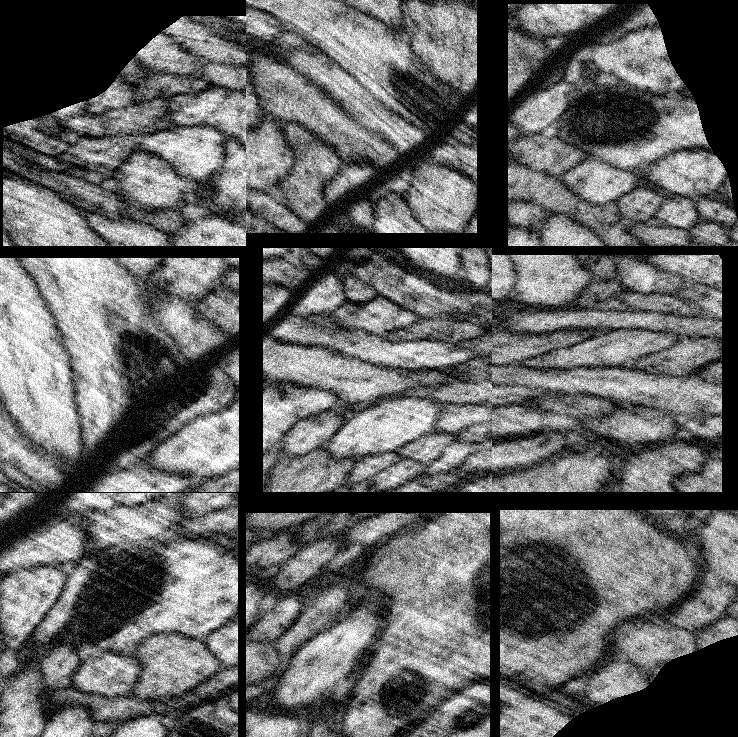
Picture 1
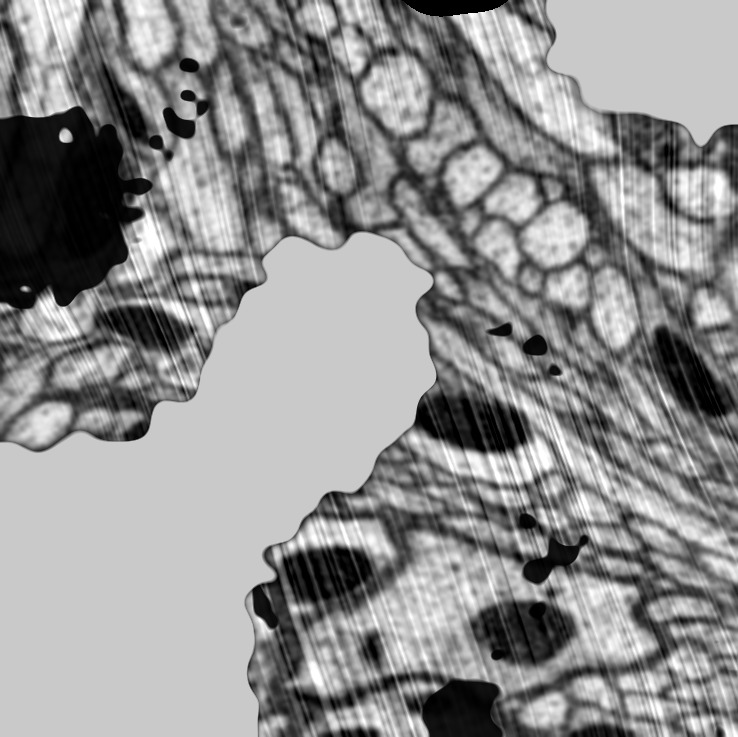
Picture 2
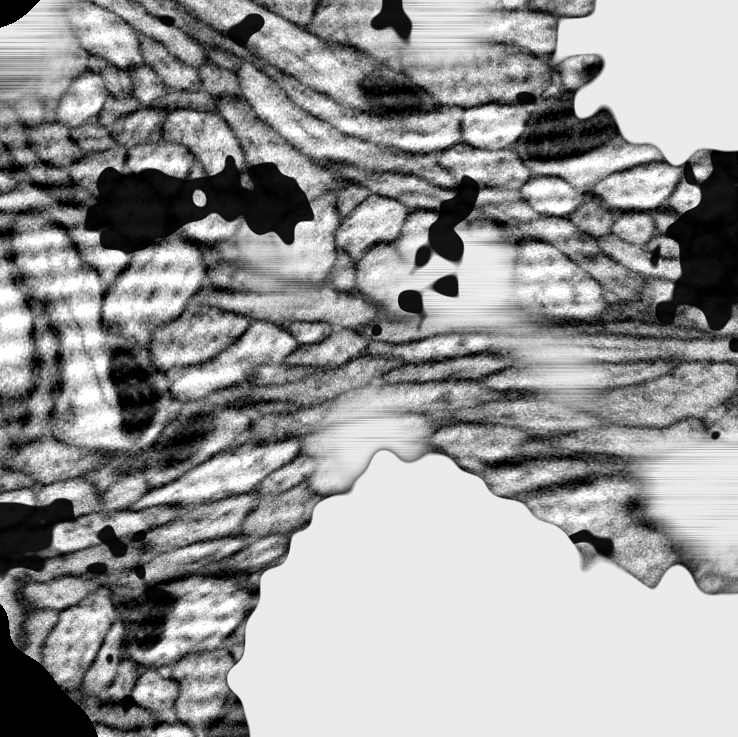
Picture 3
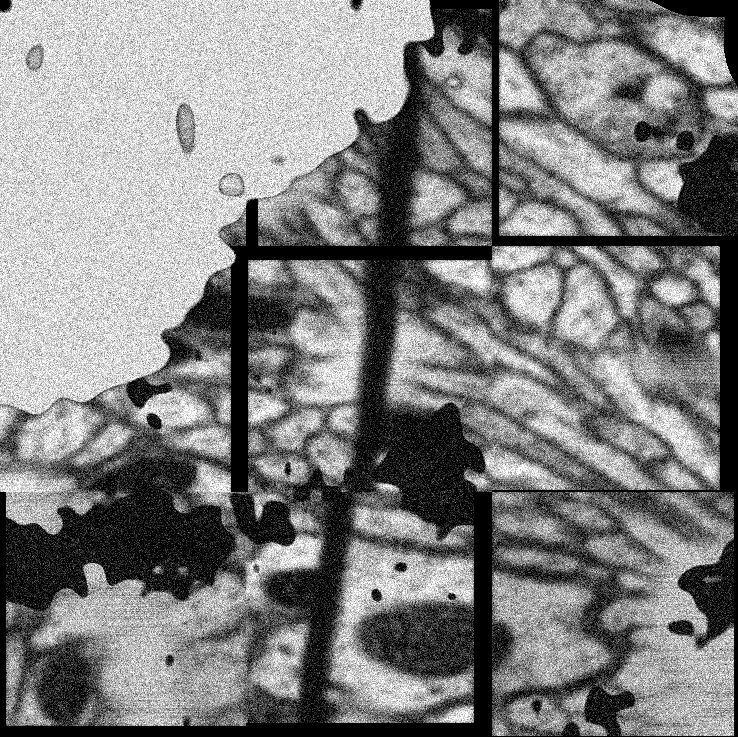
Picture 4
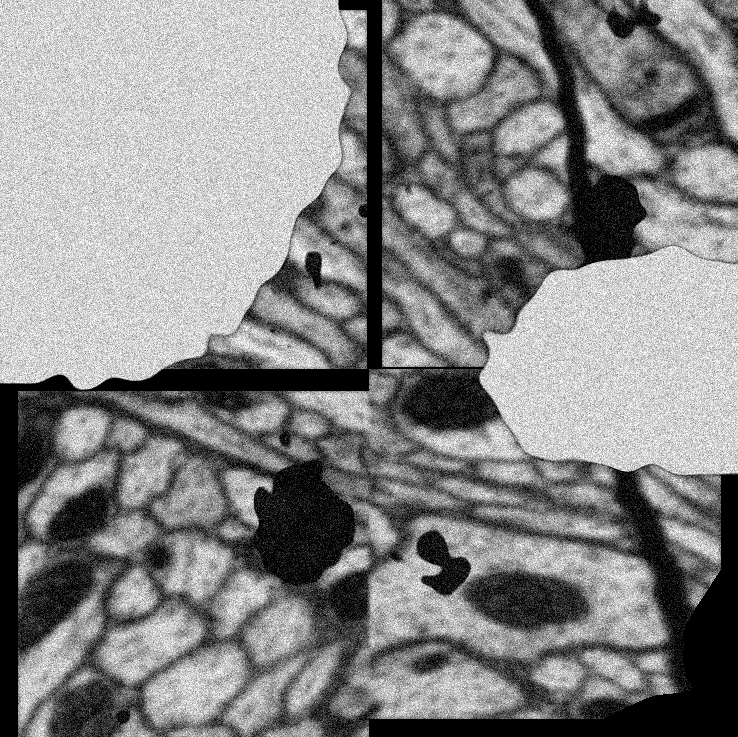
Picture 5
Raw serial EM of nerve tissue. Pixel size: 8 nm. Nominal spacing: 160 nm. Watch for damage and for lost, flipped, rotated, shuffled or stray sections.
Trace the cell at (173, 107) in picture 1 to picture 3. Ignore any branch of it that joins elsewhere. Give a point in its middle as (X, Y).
(209, 139)

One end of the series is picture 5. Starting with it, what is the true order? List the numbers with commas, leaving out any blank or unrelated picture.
5, 2, 4, 1, 3

